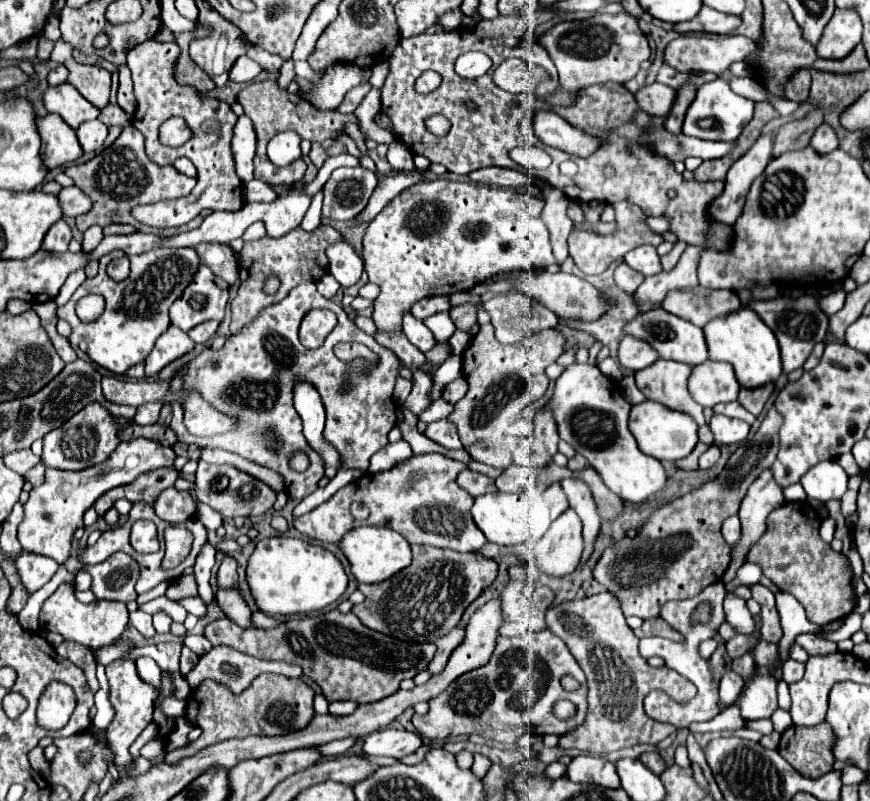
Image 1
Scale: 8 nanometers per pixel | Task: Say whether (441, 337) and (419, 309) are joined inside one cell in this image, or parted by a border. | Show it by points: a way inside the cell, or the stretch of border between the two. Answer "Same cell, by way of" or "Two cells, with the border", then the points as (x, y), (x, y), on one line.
Two cells, with the border (423, 321), (424, 319), (426, 319), (426, 317), (431, 317), (436, 313), (449, 312)

